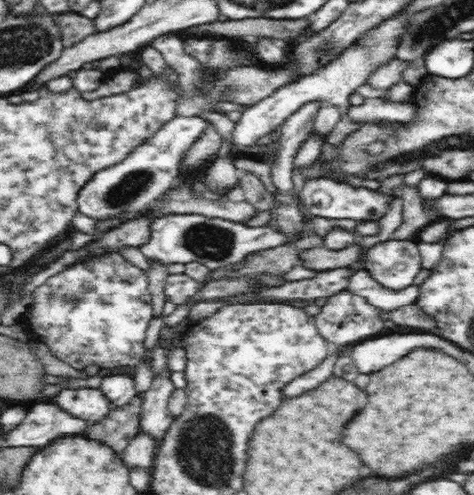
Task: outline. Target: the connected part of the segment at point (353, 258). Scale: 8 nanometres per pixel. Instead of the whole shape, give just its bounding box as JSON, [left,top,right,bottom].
[298,244,361,272]

